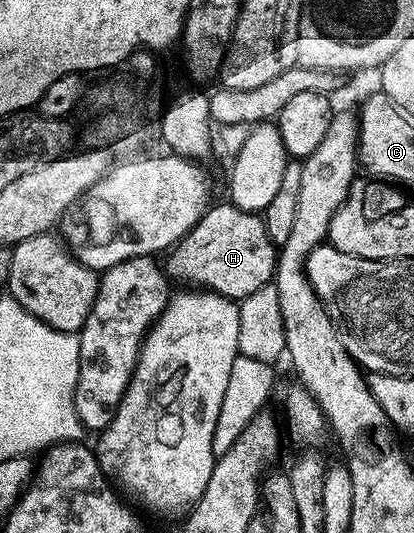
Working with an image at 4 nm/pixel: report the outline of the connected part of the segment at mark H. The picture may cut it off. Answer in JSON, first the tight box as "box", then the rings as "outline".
{"box":[165,202,277,302],"outline":[[[224,202],[220,208],[209,208],[199,224],[175,245],[167,258],[165,271],[172,281],[180,280],[183,286],[194,286],[238,302],[272,283],[277,248],[271,243],[262,219]]]}

